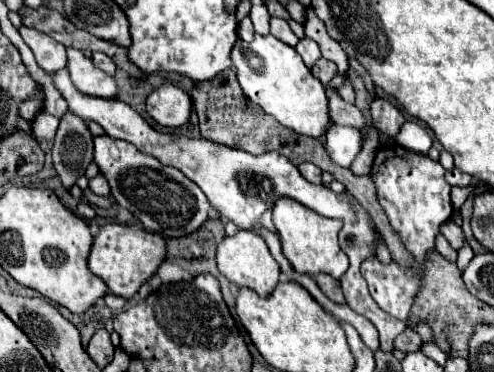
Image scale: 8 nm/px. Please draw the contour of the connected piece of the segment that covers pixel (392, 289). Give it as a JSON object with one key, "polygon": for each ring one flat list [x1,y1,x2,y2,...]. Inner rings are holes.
{"polygon":[[377,257,363,261,361,273,377,305,389,315,401,319,407,327,411,327,417,333,417,327,421,325,413,325,409,321,409,315,415,293,419,289,419,277,413,271,403,271,399,265,395,265,395,261,391,265,381,265]]}

